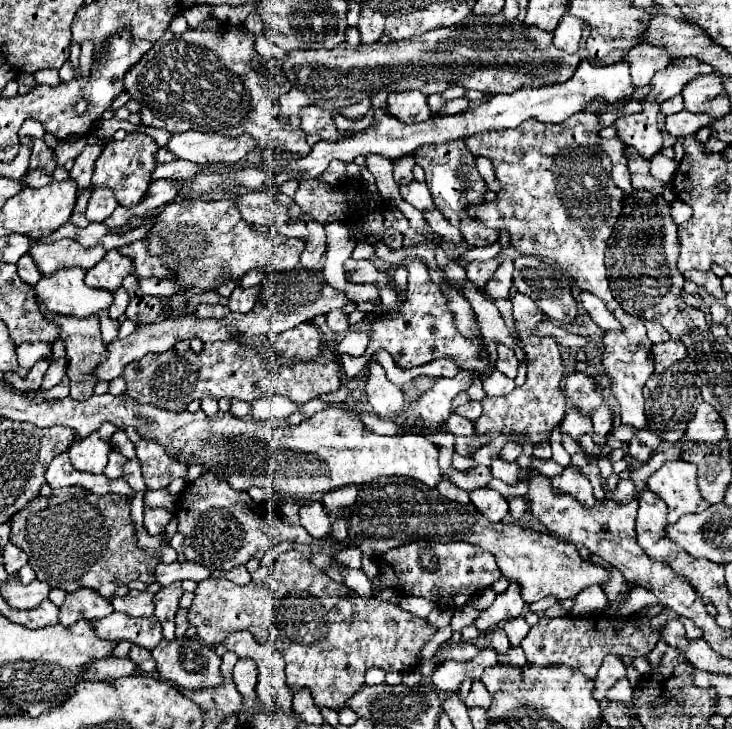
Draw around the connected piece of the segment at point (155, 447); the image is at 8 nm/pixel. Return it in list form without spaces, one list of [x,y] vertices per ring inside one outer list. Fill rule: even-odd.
[[[126,429],[126,435],[136,445],[136,457],[142,465],[142,475],[148,489],[164,489],[172,479],[186,475],[186,465],[166,455],[158,443],[140,439],[134,429]]]

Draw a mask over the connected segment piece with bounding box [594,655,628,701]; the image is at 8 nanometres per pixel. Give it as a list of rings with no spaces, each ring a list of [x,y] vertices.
[[[608,655],[594,679],[596,683],[596,699],[602,701],[606,699],[606,693],[622,679],[626,677],[626,663],[618,655]]]

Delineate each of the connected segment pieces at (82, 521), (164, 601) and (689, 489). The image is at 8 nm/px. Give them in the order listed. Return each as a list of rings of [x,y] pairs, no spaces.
[[[60,487],[54,489],[50,497],[32,499],[24,511],[14,515],[10,527],[10,541],[30,555],[30,567],[36,571],[36,579],[46,581],[50,587],[64,589],[66,593],[90,587],[104,597],[112,597],[120,585],[128,585],[130,581],[154,583],[152,567],[156,567],[160,559],[146,557],[146,553],[134,545],[136,537],[130,519],[130,501],[120,495],[94,495],[82,487]]]
[[[172,583],[168,587],[162,587],[156,595],[154,595],[154,615],[158,617],[158,621],[162,623],[162,631],[166,639],[176,639],[174,637],[174,615],[178,611],[178,601],[182,597],[182,587],[180,583]]]
[[[666,461],[648,479],[648,489],[668,505],[668,523],[686,513],[702,513],[710,503],[696,487],[696,465],[688,461]]]

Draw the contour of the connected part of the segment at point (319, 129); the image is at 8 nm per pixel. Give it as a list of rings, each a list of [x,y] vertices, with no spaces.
[[[308,105],[300,109],[300,129],[306,135],[320,135],[324,141],[336,143],[346,135],[346,131],[338,129],[334,123],[334,113],[318,107],[318,105]]]

